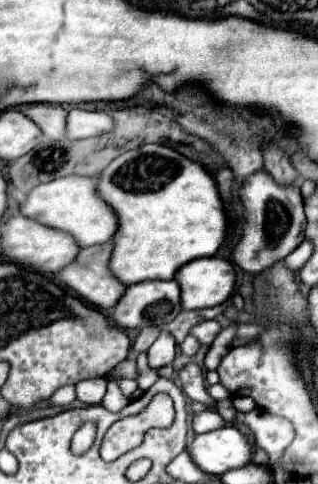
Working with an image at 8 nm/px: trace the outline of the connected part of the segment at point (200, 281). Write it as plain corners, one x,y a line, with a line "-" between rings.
208,257
182,265
174,279
180,285
180,305
192,311
222,305
234,291
236,273
230,261

